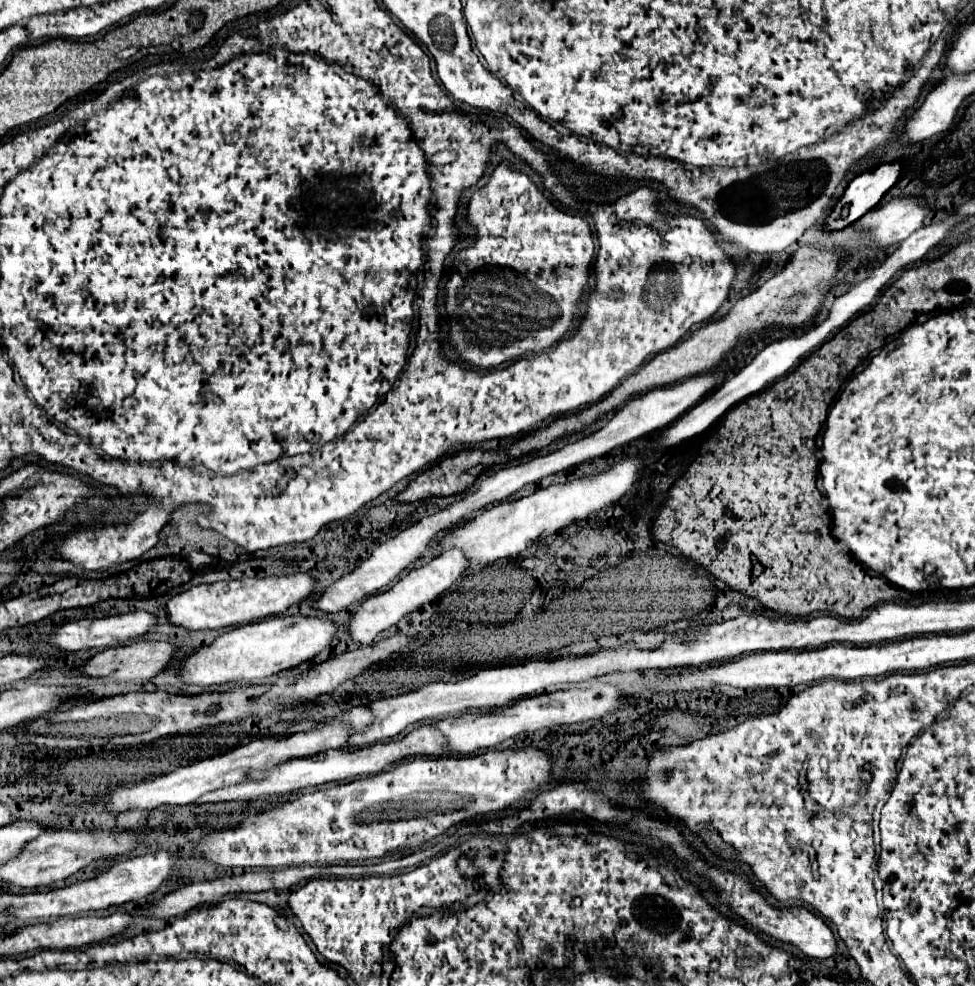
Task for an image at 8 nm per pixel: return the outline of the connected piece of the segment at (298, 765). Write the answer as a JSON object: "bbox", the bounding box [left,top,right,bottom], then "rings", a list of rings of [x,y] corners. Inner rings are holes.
{"bbox":[193,725,445,805],"rings":[[[423,725],[419,729],[413,729],[409,735],[397,737],[389,743],[375,743],[375,745],[369,745],[363,749],[329,749],[325,753],[315,753],[315,757],[297,757],[295,761],[285,761],[283,765],[277,765],[275,769],[269,769],[267,773],[263,773],[261,779],[247,777],[247,781],[241,781],[235,787],[205,793],[193,805],[251,801],[251,799],[257,799],[259,795],[291,793],[291,791],[299,791],[305,787],[317,787],[317,785],[329,783],[329,781],[349,781],[349,779],[355,779],[357,775],[375,775],[375,773],[385,771],[389,765],[399,763],[407,755],[415,755],[415,753],[435,755],[435,751],[441,753],[443,747],[445,747],[445,737],[435,727],[431,729],[431,725]]]}

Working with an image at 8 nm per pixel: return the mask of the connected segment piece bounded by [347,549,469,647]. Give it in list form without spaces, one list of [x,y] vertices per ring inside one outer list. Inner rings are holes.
[[[451,549],[451,551],[445,551],[443,555],[435,557],[433,561],[429,561],[427,565],[421,565],[421,567],[415,567],[411,569],[403,579],[399,579],[391,589],[379,593],[379,595],[371,595],[369,599],[365,599],[363,603],[359,603],[355,607],[355,613],[353,613],[353,619],[349,621],[347,625],[347,633],[351,637],[351,641],[359,647],[363,645],[371,645],[375,641],[375,637],[397,625],[397,621],[401,617],[405,617],[407,613],[415,611],[417,607],[437,599],[445,589],[449,589],[461,575],[463,571],[467,569],[467,559],[463,557],[463,553],[459,549]]]

